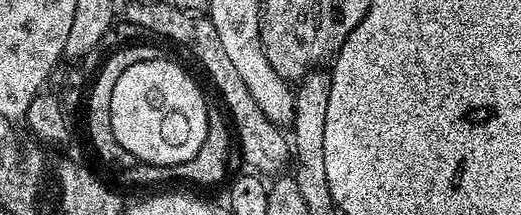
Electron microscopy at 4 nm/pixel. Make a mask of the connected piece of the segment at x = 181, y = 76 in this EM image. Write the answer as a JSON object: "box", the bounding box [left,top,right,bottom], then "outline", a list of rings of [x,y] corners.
{"box":[109,57,211,167],"outline":[[[158,57],[139,61],[131,65],[131,69],[123,69],[119,81],[115,81],[115,89],[111,89],[109,112],[111,129],[115,129],[115,141],[119,141],[119,145],[123,145],[123,149],[127,149],[136,162],[173,167],[177,163],[192,164],[196,160],[203,137],[207,137],[211,108],[205,104],[200,85],[175,60]]]}

